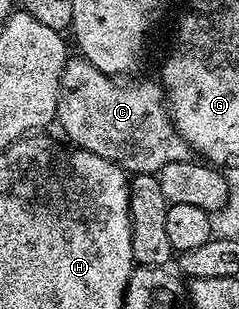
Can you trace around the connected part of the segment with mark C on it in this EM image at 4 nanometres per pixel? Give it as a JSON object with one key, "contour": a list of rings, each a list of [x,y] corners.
{"contour":[[[81,56],[68,57],[61,72],[55,113],[57,126],[63,129],[62,137],[72,147],[88,150],[97,156],[105,156],[105,160],[113,160],[113,164],[117,164],[131,176],[158,175],[159,170],[165,168],[165,164],[192,161],[191,146],[179,135],[174,122],[171,121],[171,111],[167,108],[162,85],[155,81],[143,82],[140,86],[126,86],[123,82],[126,81],[101,72],[101,68],[93,68],[93,64],[89,64],[89,60]]]}

